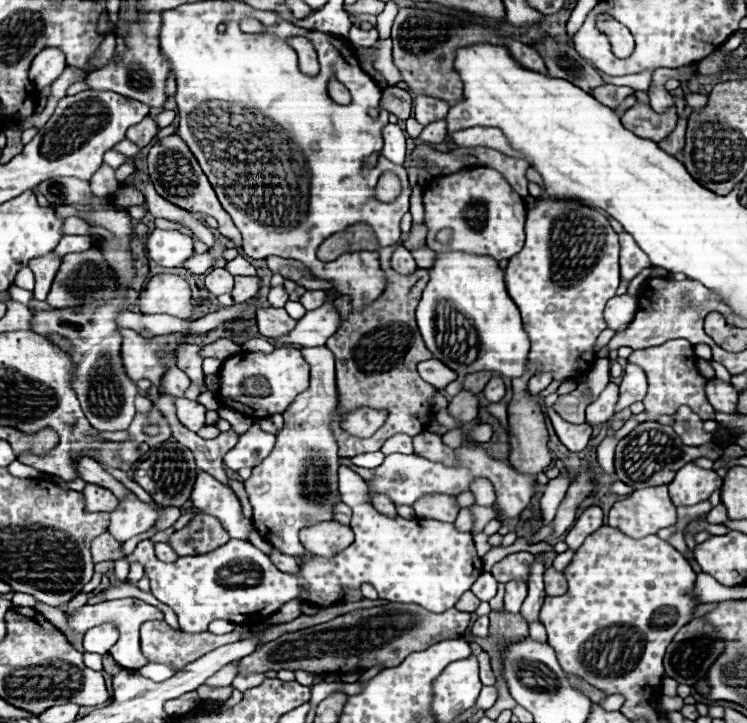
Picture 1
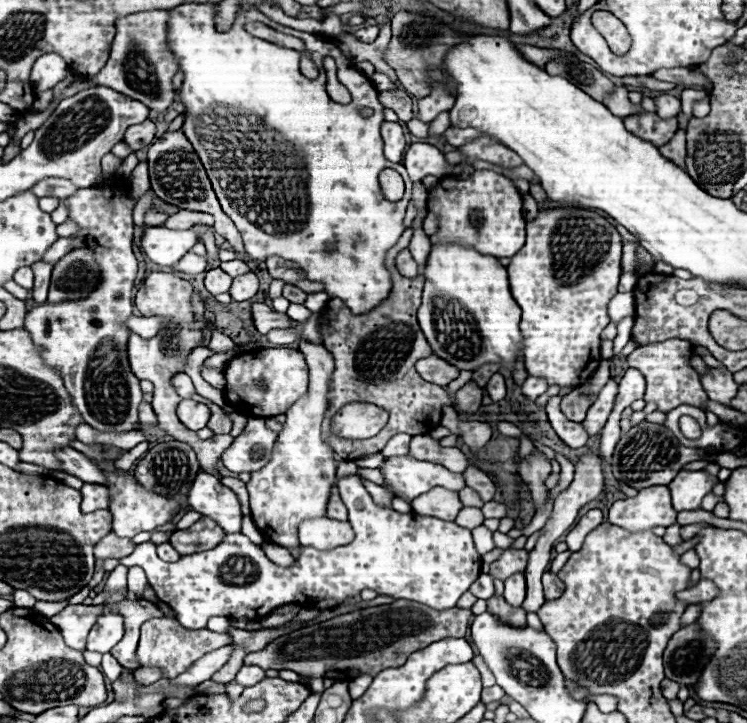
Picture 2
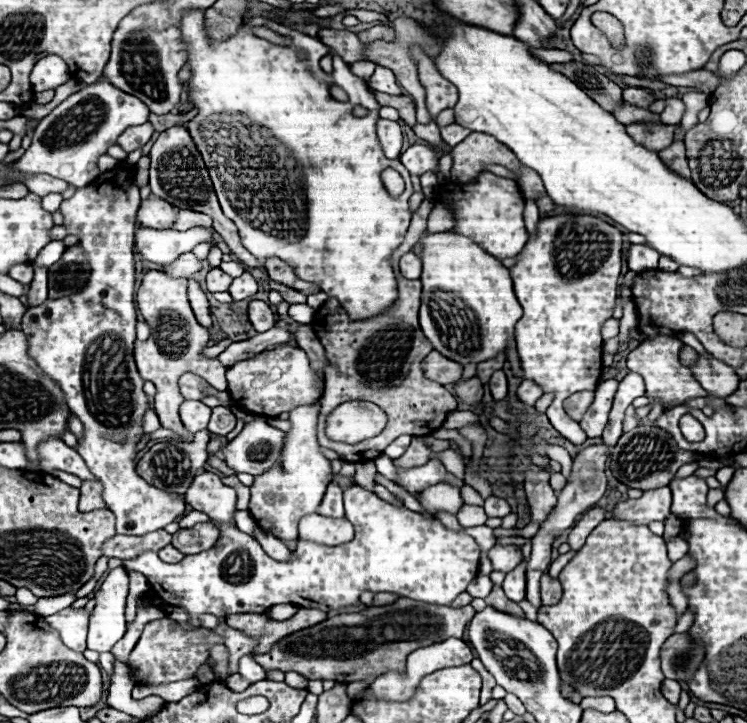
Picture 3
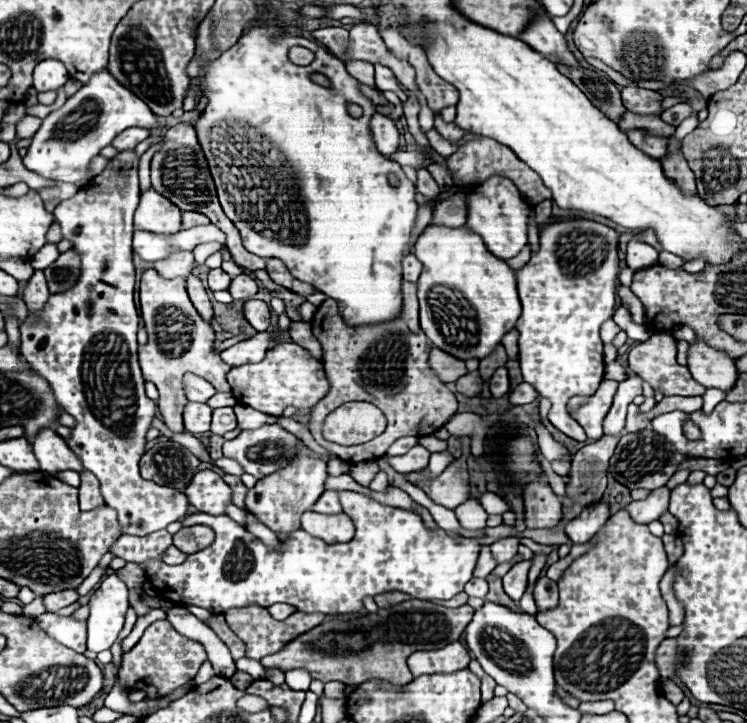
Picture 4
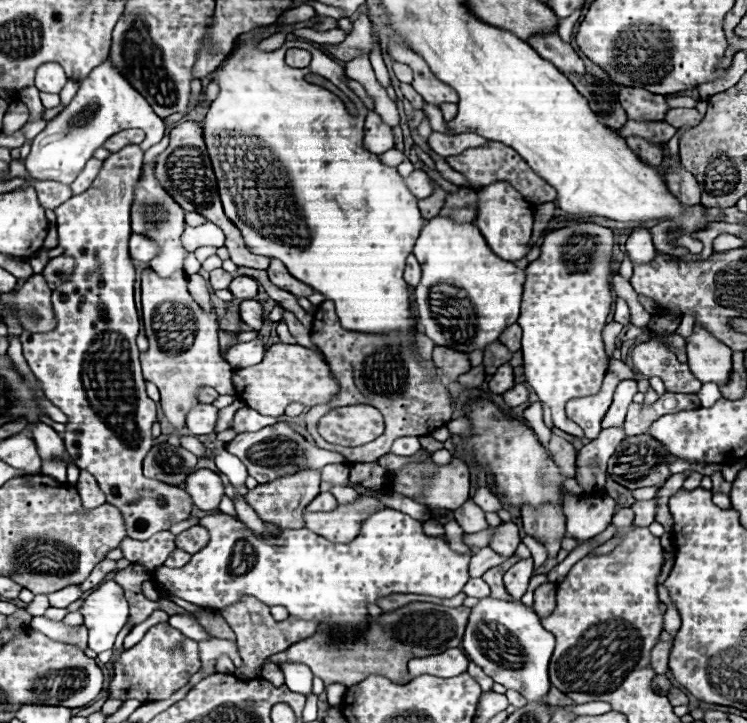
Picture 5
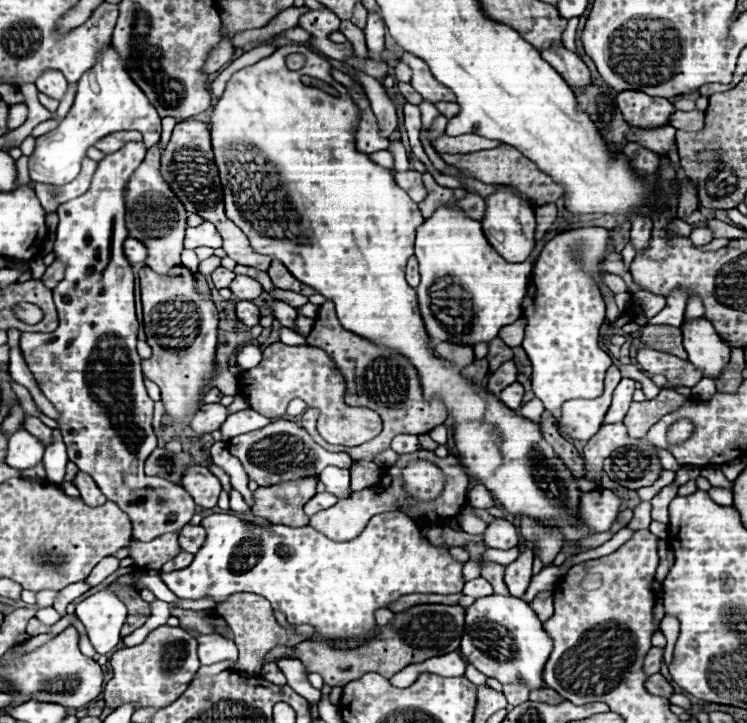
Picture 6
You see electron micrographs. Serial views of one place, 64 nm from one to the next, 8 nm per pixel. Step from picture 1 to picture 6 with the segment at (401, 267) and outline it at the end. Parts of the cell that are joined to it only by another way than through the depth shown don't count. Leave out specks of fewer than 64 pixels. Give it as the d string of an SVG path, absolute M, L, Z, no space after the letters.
M410 256L410 260L408 260L408 266L406 266L406 280L408 280L408 284L410 284L412 288L416 288L416 286L418 286L418 282L420 282L420 274L418 274L418 260L416 260L414 256Z

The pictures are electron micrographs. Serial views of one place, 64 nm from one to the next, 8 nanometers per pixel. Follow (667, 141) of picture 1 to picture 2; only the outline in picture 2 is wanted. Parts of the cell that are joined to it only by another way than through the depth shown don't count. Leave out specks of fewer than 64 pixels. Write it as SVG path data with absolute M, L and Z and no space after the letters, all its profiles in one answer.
M680 128L680 130L674 134L674 138L660 148L660 152L662 152L668 160L672 160L674 164L678 164L678 166L684 168L684 158L686 158L686 132Z

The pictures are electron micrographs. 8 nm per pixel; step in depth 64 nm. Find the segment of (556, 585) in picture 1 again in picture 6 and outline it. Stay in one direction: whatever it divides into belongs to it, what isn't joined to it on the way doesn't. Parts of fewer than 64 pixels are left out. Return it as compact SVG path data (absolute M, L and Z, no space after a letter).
M544 590L538 592L538 596L530 602L530 608L538 614L538 618L544 622L550 618L552 614L552 600L554 600L554 592L552 590Z

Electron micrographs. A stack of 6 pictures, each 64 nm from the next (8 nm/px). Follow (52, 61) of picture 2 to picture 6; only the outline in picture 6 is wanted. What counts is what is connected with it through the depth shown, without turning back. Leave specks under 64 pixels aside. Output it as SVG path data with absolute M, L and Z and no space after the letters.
M44 70L44 72L38 76L36 86L38 86L40 92L48 94L50 98L62 100L62 96L64 96L64 92L66 92L66 88L68 88L68 82L66 82L66 78L62 76L60 70Z

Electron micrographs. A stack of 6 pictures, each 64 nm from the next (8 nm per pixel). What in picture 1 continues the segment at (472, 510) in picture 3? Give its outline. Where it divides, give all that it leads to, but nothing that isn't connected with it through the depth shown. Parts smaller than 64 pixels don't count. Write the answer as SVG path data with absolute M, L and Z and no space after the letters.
M462 508L462 510L458 512L458 518L456 518L454 526L456 526L456 530L460 530L460 532L470 532L470 530L472 530L472 516L470 516L470 510L468 510L468 508Z

